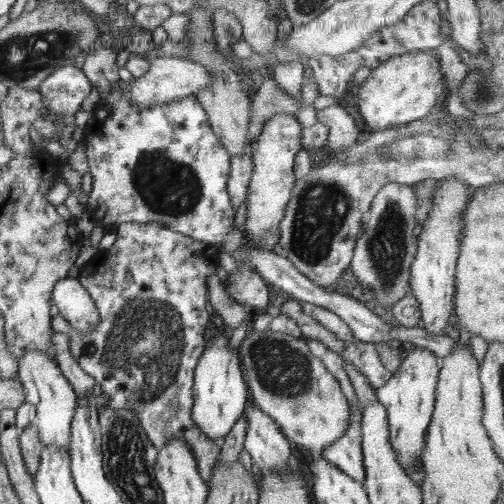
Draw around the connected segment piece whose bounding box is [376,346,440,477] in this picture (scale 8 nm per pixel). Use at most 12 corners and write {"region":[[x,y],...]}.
{"region":[[413,346],[376,390],[406,474],[422,454],[440,360]]}

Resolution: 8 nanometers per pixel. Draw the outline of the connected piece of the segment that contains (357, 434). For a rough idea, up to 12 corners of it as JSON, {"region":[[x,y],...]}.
{"region":[[349,406],[345,434],[320,456],[364,484],[363,408]]}

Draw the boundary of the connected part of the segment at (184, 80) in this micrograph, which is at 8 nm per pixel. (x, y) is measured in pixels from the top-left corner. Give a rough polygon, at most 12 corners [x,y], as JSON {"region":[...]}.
{"region":[[154,57],[134,78],[130,104],[166,104],[208,87],[188,58]]}

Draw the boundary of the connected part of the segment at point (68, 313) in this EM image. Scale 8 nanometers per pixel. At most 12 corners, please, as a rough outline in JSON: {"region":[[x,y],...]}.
{"region":[[76,278],[56,282],[58,319],[76,331],[100,321],[94,300]]}

